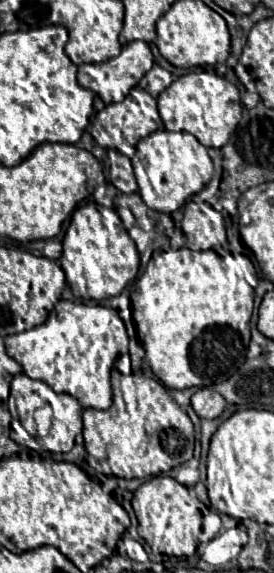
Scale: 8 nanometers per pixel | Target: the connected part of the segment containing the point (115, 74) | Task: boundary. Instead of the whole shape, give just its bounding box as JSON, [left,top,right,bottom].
[77,42,154,104]

